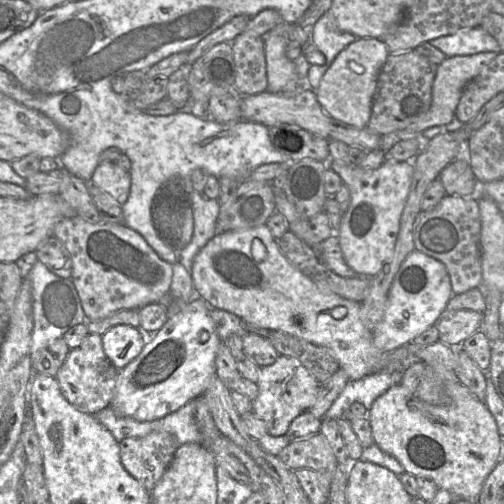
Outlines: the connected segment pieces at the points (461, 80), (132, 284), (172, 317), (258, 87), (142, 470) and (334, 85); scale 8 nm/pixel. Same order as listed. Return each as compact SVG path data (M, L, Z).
M484 52L468 56L447 57L438 65L432 85L432 103L430 109L418 121L403 130L397 130L380 137L380 147L384 152L391 149L397 142L404 139L423 136L423 132L433 126L450 124L456 117L456 109L466 85L474 79L481 70L497 56L494 52Z
M74 216L61 220L55 226L53 235L62 242L71 256L71 280L78 292L87 321L98 321L122 310L139 310L148 304L161 302L170 295L172 264L160 258L135 230L123 224L92 224Z
M194 297L188 304L182 305L172 313L169 312L168 320L157 331L154 339L146 343L141 353L119 371L118 383L110 405L118 415L140 422L154 421L177 411L204 394L212 378L216 376L215 359L222 343L210 311L211 307L203 299Z
M242 32L231 45L236 70L234 88L243 97L266 91L268 82L263 38Z
M165 431L119 442L123 467L149 492L168 469L179 447L176 438Z
M358 38L334 59L315 90L323 110L332 118L356 128L369 122L380 71L390 52L383 39Z

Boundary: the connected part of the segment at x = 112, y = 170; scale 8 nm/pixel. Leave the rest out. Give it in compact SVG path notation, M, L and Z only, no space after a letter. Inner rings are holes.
M100 161L90 183L96 188L108 193L120 205L129 196L131 187L130 173L114 162Z

